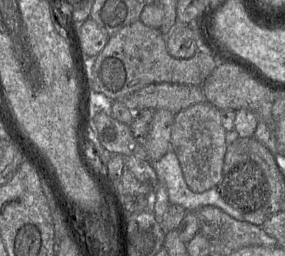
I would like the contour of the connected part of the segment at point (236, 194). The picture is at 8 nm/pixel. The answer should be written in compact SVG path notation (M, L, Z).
M251 159L223 176L217 189L223 200L242 212L261 209L269 199L269 187L260 167Z

